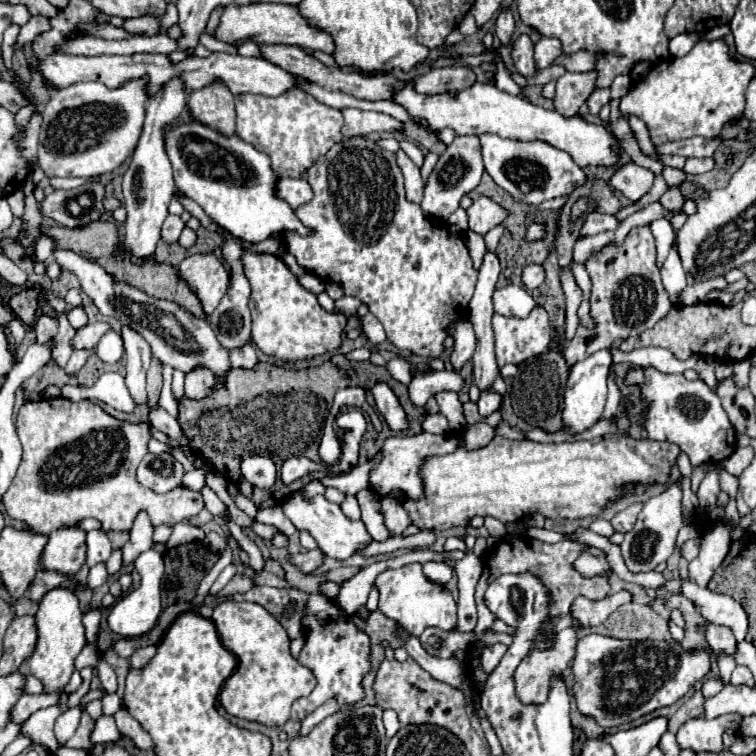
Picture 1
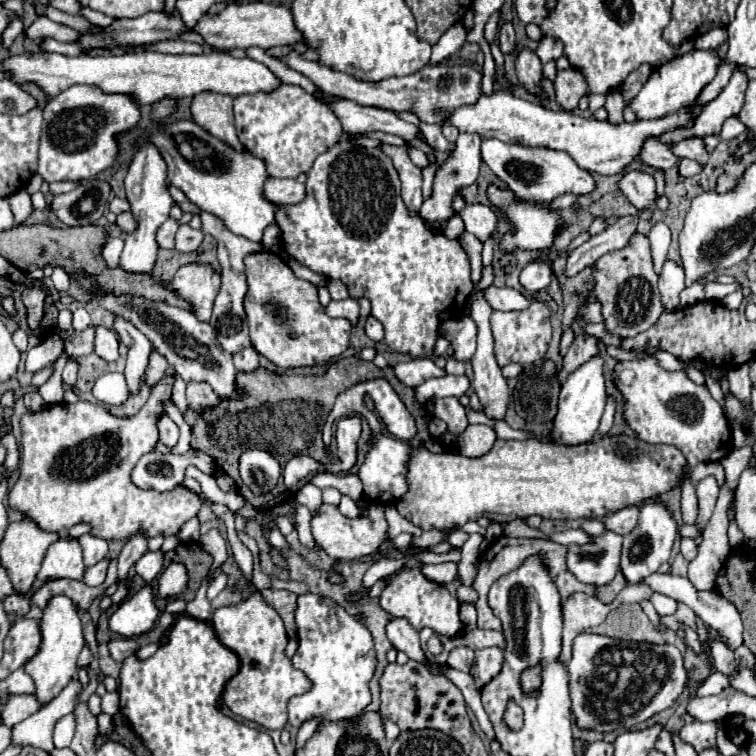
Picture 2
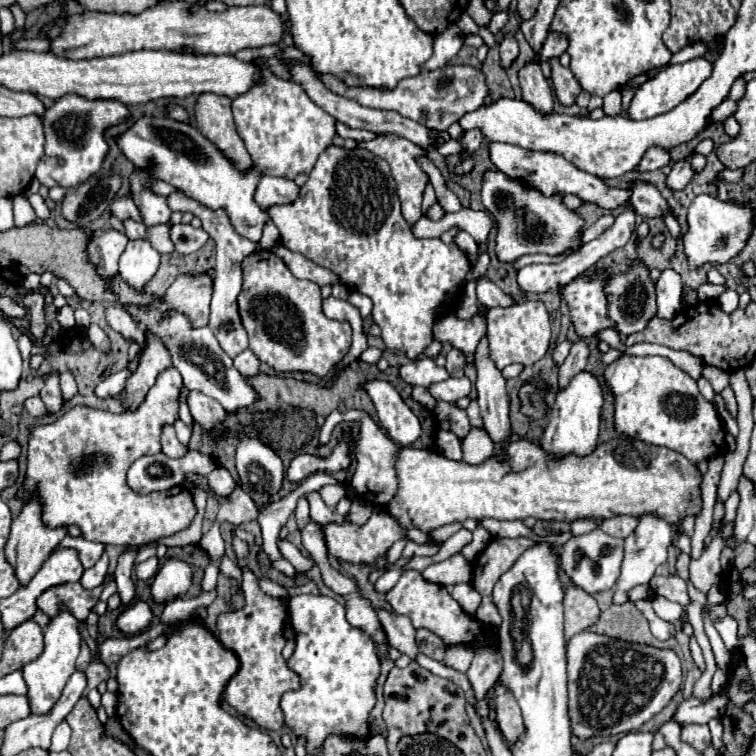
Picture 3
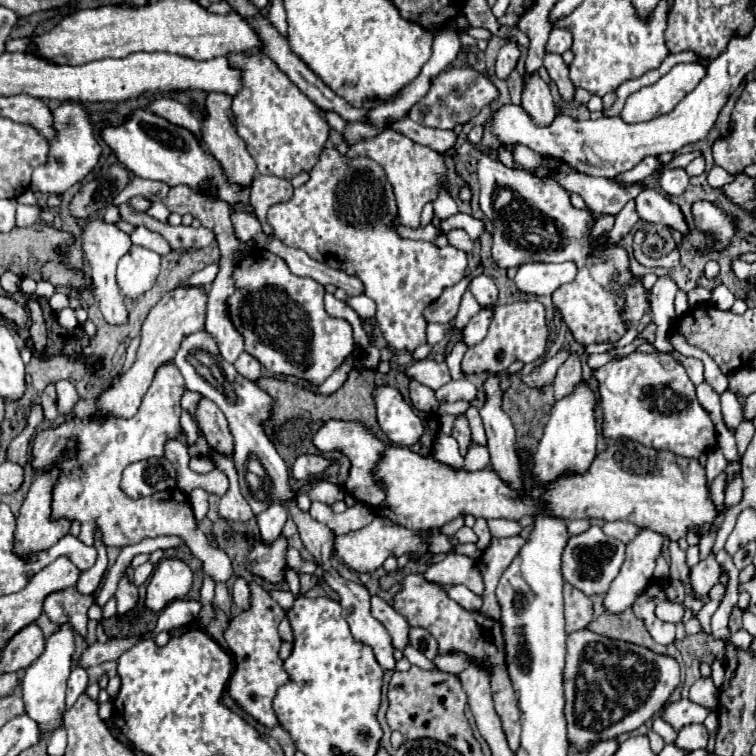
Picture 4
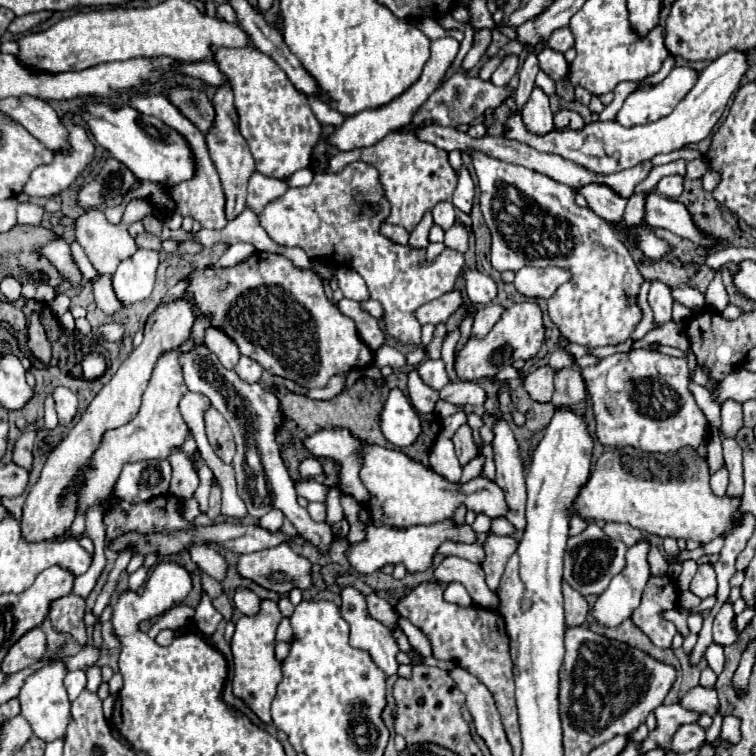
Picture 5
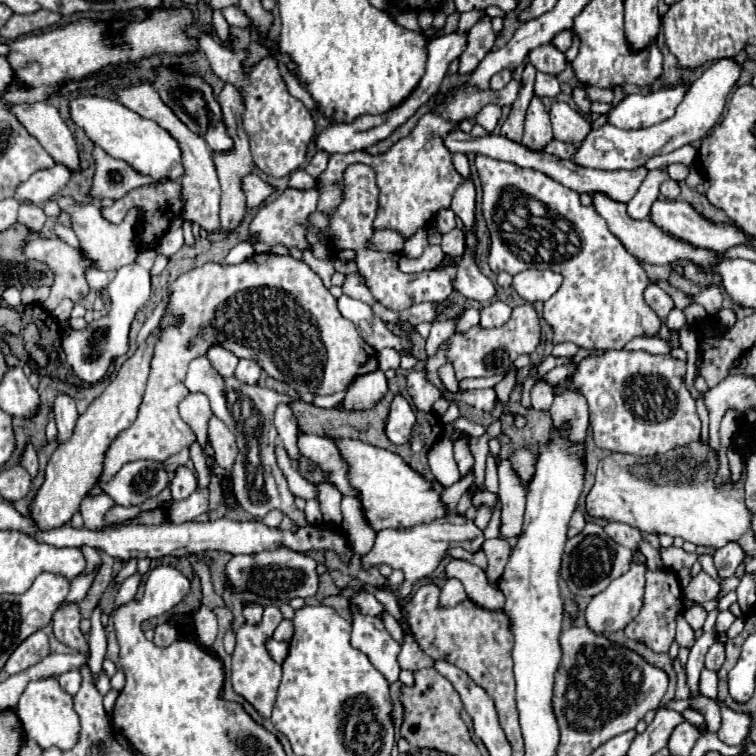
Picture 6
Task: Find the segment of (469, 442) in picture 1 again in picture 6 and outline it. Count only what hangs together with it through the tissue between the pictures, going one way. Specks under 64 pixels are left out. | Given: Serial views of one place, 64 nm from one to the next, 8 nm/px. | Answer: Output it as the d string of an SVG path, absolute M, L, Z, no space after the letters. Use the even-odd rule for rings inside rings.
M470 472L466 478L462 478L462 480L458 480L456 484L452 484L450 488L444 488L444 490L442 490L440 500L442 500L442 504L446 506L446 512L454 512L454 510L456 510L460 496L470 488L472 480L474 480L474 474Z

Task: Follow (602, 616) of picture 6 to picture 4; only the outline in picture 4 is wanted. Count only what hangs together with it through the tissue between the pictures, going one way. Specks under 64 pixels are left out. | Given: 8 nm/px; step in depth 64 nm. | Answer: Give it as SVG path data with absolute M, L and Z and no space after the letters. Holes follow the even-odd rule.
M640 530L640 534L626 546L626 560L624 560L624 566L620 570L620 574L612 580L610 584L610 590L606 592L604 596L604 602L602 606L610 612L610 614L622 614L624 610L628 610L636 600L638 596L644 592L644 588L652 582L652 572L654 572L654 564L656 564L656 558L660 556L662 552L662 544L666 542L664 536L652 532L652 530Z

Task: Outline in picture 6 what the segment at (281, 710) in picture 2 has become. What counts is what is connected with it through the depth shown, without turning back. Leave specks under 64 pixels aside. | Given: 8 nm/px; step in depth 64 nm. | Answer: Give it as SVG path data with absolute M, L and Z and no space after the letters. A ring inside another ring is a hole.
M266 606L260 624L256 624L256 626L244 624L236 632L236 650L232 654L232 686L234 686L234 692L244 696L264 718L270 718L270 712L272 712L272 706L276 700L276 692L278 692L278 684L282 680L280 664L276 664L268 656L264 642L268 636L272 636L272 632L276 630L276 626L280 622L282 622L280 610L276 606Z

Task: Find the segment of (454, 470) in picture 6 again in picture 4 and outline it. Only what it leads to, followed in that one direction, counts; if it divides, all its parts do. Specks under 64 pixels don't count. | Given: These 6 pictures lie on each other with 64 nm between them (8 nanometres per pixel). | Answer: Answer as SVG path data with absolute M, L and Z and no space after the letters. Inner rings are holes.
M438 434L436 442L434 442L434 450L432 450L432 458L454 468L460 470L464 466L464 458L458 452L458 444L454 440L454 436L446 436L446 434Z

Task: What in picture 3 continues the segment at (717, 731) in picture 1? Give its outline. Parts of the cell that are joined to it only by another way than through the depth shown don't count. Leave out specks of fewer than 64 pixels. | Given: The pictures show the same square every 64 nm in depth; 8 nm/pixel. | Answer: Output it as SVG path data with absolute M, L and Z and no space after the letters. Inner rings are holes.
M686 724L682 726L682 742L704 752L710 746L710 730L706 724Z

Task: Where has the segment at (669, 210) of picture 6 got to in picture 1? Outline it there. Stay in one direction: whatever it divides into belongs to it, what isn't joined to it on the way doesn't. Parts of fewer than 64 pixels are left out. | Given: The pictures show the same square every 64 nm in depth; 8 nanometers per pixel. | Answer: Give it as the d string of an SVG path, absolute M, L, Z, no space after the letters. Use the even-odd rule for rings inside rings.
M634 162L620 166L610 180L610 186L620 190L630 202L638 202L644 194L648 194L652 184L654 174L642 166L636 166Z

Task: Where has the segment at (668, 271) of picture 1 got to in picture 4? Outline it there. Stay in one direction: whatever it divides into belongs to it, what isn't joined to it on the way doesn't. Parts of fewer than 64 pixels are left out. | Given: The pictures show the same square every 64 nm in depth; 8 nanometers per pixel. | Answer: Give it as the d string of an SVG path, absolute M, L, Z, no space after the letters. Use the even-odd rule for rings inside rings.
M658 278L656 284L650 290L650 308L654 314L654 324L656 324L656 340L652 342L658 352L674 352L670 342L666 340L666 332L672 328L676 322L674 314L674 296L678 288L670 278Z

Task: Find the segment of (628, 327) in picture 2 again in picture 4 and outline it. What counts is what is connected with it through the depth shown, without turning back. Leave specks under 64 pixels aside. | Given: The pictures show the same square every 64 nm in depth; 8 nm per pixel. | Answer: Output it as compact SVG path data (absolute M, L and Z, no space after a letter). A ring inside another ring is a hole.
M638 278L638 282L632 288L628 288L624 292L624 320L626 320L628 326L640 322L642 314L650 308L648 296L650 296L650 292L642 288L640 278Z

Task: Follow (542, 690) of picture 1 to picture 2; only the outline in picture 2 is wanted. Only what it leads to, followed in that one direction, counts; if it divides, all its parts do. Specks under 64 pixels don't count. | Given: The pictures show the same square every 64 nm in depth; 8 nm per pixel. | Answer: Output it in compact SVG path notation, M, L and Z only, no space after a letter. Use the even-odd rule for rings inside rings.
M640 582L640 584L634 584L634 586L626 586L618 598L612 602L612 604L632 604L632 602L642 602L642 600L648 600L652 596L652 590L648 584ZM574 592L562 606L564 610L564 632L562 632L562 654L560 660L564 660L564 664L570 660L572 656L572 640L602 622L602 618L608 614L608 606L602 604L598 598L584 594L584 592ZM530 668L528 672L524 672L522 684L526 692L534 692L540 686L540 668Z

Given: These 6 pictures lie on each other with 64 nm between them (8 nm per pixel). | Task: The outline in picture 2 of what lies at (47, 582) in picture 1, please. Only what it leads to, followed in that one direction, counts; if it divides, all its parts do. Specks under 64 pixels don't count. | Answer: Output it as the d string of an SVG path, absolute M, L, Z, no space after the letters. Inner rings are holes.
M112 568L108 570L108 576L110 578L102 586L98 586L98 588L86 588L86 584L82 580L52 580L52 584L44 584L44 588L40 588L40 592L36 592L36 596L32 598L32 604L40 606L44 610L52 596L62 594L62 596L68 596L78 610L88 610L90 602L94 598L102 596L108 584L116 582L116 572L112 572Z

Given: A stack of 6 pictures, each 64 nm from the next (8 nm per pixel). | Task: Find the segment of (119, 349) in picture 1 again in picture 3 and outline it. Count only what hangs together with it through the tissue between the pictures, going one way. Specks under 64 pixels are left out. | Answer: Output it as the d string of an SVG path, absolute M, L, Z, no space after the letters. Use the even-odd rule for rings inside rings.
M90 324L88 326L88 330L86 330L86 336L90 338L90 342L96 346L96 348L100 348L100 350L110 350L110 340L108 340L108 336L104 334L104 330L98 326L98 324Z

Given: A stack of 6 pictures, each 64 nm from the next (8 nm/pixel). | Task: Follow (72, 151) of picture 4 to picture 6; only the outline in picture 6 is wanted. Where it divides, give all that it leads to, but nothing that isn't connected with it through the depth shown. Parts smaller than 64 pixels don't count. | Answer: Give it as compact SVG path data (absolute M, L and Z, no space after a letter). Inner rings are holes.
M56 164L50 170L40 170L40 172L32 174L28 182L24 182L16 188L14 198L18 202L32 202L32 204L48 202L54 194L58 194L58 190L62 190L66 186L70 176L72 176L72 172L68 172L68 168L64 168L60 164Z

